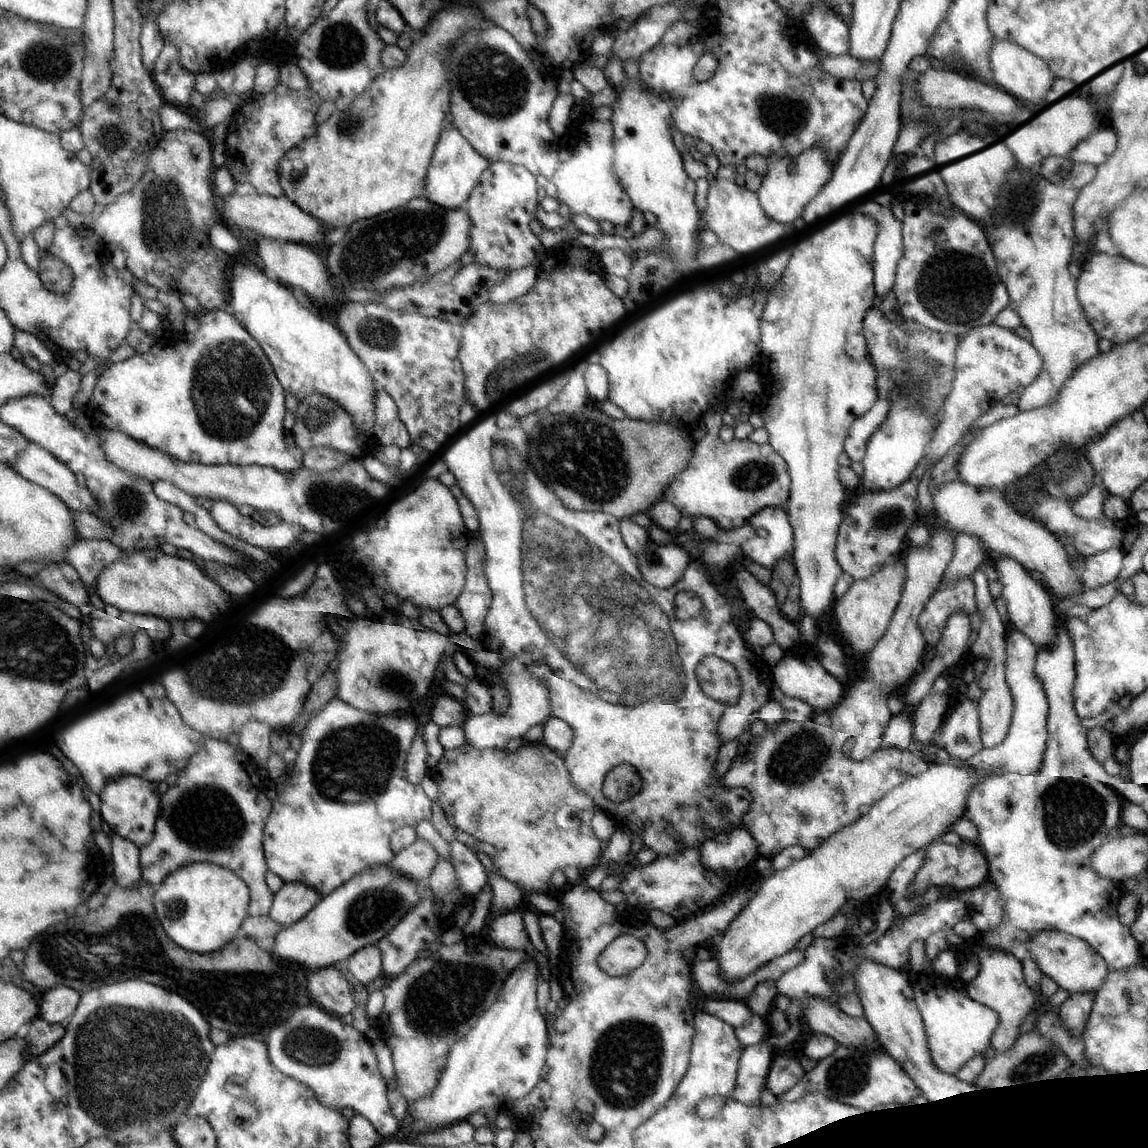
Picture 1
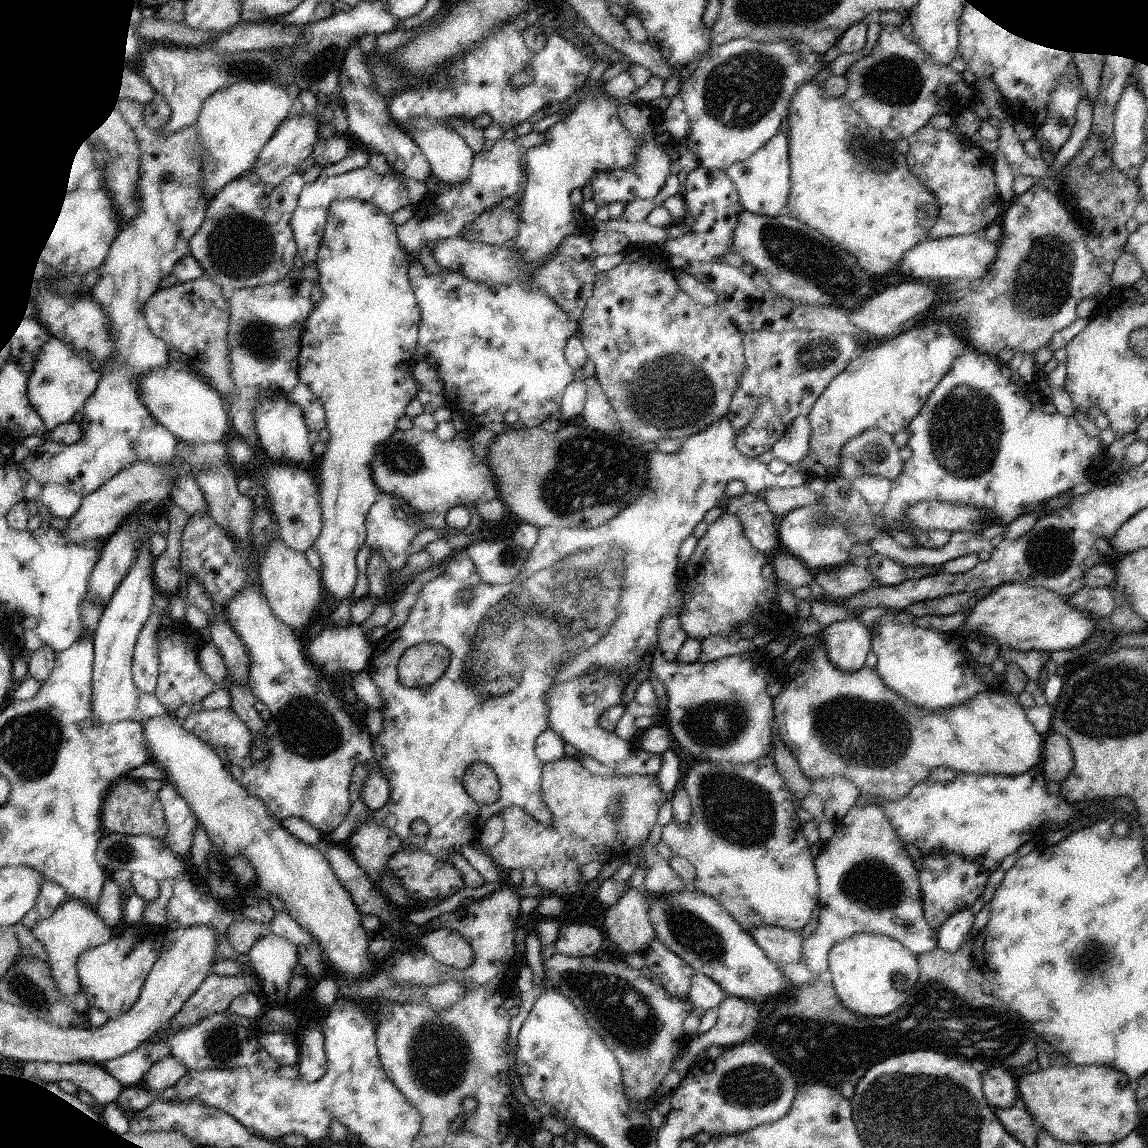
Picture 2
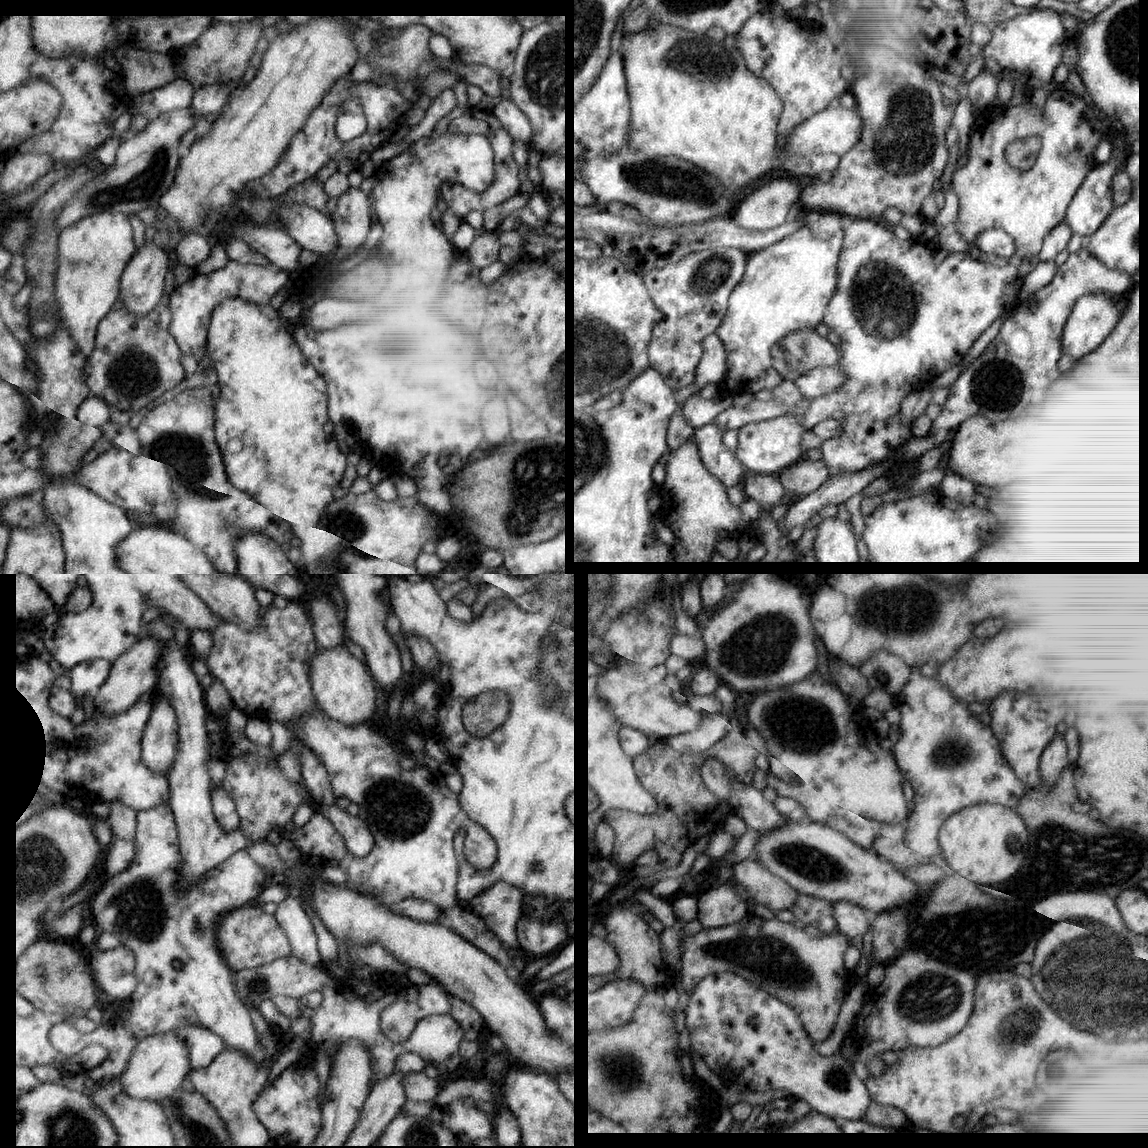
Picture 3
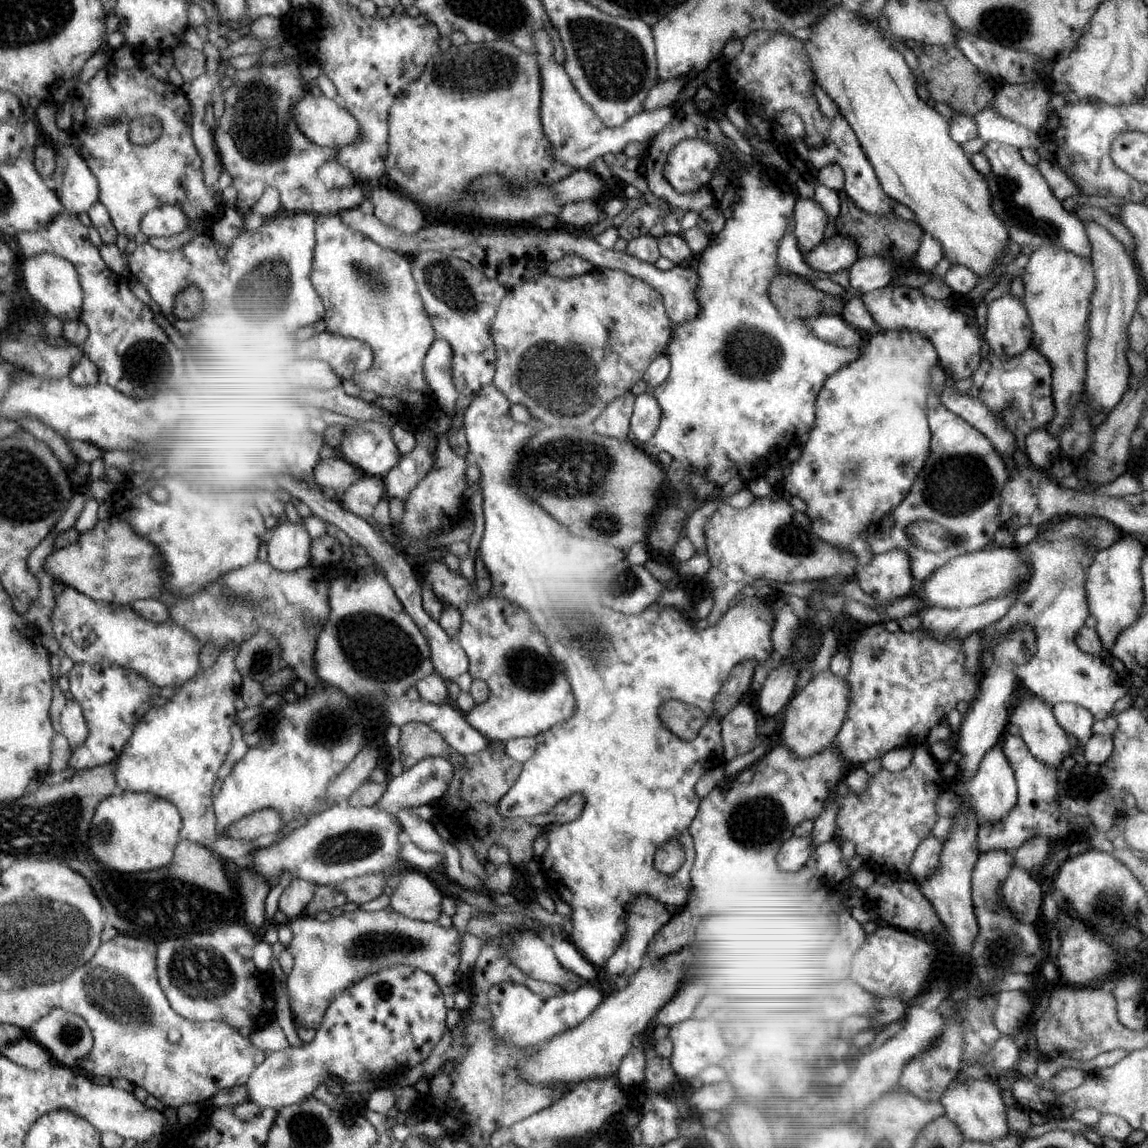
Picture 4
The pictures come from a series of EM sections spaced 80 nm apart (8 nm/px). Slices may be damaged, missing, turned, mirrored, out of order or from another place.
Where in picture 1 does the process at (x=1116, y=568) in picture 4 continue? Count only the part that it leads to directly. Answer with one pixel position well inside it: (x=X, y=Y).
(x=1121, y=459)

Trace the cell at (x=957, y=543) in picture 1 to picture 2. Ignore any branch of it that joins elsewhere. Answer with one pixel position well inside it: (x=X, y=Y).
(x=119, y=430)

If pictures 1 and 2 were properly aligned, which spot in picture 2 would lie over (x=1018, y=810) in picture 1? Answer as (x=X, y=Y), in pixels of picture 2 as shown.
(x=85, y=748)

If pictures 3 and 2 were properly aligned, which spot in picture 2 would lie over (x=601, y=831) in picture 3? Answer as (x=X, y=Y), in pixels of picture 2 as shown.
(x=492, y=827)

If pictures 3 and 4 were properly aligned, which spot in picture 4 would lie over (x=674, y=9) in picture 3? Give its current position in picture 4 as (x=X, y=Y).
(x=503, y=19)

